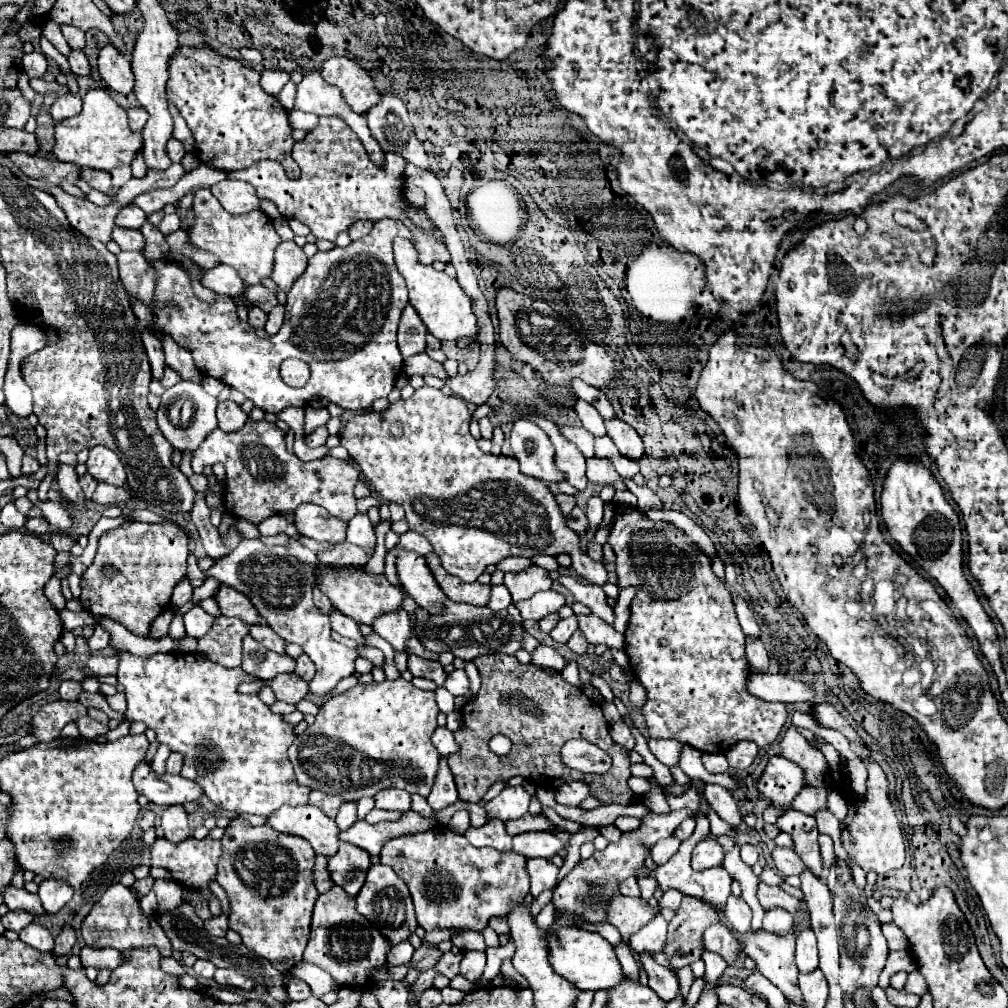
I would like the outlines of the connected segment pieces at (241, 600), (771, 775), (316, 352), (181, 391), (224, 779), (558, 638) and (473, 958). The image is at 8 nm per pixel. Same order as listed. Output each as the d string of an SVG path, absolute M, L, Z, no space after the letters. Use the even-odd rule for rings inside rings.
M220 586L214 600L218 602L218 608L224 616L234 616L234 618L240 618L244 620L246 624L262 624L264 620L258 616L256 608L252 608L252 602L242 594L242 592L236 592L234 588L228 588L228 586Z
M774 756L758 780L758 792L772 804L790 806L794 796L804 788L804 772L798 764Z
M386 218L374 222L374 228L368 236L352 242L346 248L316 252L308 260L308 268L302 272L300 278L296 278L296 284L292 284L292 288L288 290L286 320L278 330L278 334L274 336L268 336L260 328L252 328L248 322L240 322L236 318L236 306L228 296L216 294L214 302L200 300L192 290L190 272L176 266L174 262L168 262L168 258L150 260L158 278L156 278L156 312L154 312L152 328L148 330L154 336L168 334L178 346L186 348L192 354L194 366L200 372L218 378L230 388L236 388L248 400L252 400L256 408L264 412L280 414L284 408L290 406L308 406L312 398L320 398L320 396L342 406L344 410L368 410L374 400L386 398L390 394L398 378L398 372L402 372L402 356L396 342L396 330L398 330L400 314L408 302L408 290L394 262L392 242L396 236L408 236L408 240L414 242L412 232L400 220ZM340 330L344 330L346 334L338 336L336 332ZM286 358L300 358L310 366L312 376L308 386L290 388L288 384L282 382L280 362Z
M180 382L172 388L168 388L164 394L162 394L162 402L160 402L160 408L158 408L158 426L162 430L162 434L166 436L166 440L182 450L182 452L194 452L206 434L210 434L218 424L216 424L216 398L206 394L204 388L196 382Z
M118 652L118 682L124 686L124 694L128 698L128 720L134 722L134 720L142 720L148 728L152 728L158 736L158 742L162 744L168 744L170 750L174 752L180 752L184 754L184 766L182 766L182 776L188 778L188 780L194 780L196 784L200 784L206 792L206 796L226 808L226 810L232 810L232 812L246 812L246 814L260 814L260 816L270 816L272 812L276 812L282 804L288 804L288 806L298 806L298 804L308 804L308 794L310 794L310 788L304 788L302 784L298 784L298 780L294 778L294 770L292 770L292 764L288 760L288 754L286 750L290 748L290 744L294 742L294 732L292 732L292 726L286 724L282 720L280 714L272 714L270 708L256 696L256 694L240 694L238 692L238 684L244 682L244 680L252 680L252 676L248 676L242 668L224 668L224 666L218 666L214 662L210 662L208 658L202 658L200 654L156 654L156 656L148 656L148 658L138 658L138 656L132 656L130 652Z
M570 616L570 618L560 620L556 624L556 628L550 632L550 636L554 638L554 642L566 644L570 640L570 636L576 632L576 628L578 628L578 620L576 620L576 616Z
M468 950L462 954L462 962L460 962L460 974L464 978L468 978L470 982L478 980L484 972L486 966L486 954L484 952L476 952L476 950Z

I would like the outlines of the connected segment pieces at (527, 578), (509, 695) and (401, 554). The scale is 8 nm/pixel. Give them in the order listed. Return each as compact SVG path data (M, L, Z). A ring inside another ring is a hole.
M530 566L528 570L522 572L506 572L504 576L504 586L510 590L512 600L524 600L534 596L540 590L550 590L552 588L552 578L548 576L548 570L540 566Z
M478 656L474 658L474 664L482 676L482 688L478 696L462 708L462 726L454 732L460 752L448 758L460 800L480 802L494 782L522 776L546 790L558 790L562 784L582 780L590 786L590 796L598 798L600 804L636 802L636 794L628 788L628 750L610 738L610 726L594 700L568 684L560 672L534 664L522 666L514 656ZM496 734L504 734L512 742L510 752L504 756L498 756L488 748L488 740ZM570 738L584 738L600 746L610 754L612 768L606 774L584 774L564 766L560 748Z
M400 548L396 556L396 570L406 594L414 598L418 606L426 608L430 614L442 612L446 596L436 584L424 556Z

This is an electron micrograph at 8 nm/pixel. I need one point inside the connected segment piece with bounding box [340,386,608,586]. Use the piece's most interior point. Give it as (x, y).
(475, 509)

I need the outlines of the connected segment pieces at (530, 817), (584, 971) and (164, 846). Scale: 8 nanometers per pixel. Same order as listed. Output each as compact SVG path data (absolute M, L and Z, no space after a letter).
M526 812L522 818L508 820L508 822L506 822L506 832L508 832L510 836L524 834L524 832L536 832L536 830L546 830L546 832L564 832L562 826L550 822L544 814L530 814L530 812Z
M560 928L556 934L548 932L548 958L556 974L566 978L578 990L608 990L622 980L622 966L614 954L614 946L600 934L580 928Z
M190 836L180 844L172 844L166 838L158 838L152 844L150 854L152 854L150 866L168 870L172 880L176 880L182 888L186 888L186 890L194 888L194 892L198 892L206 902L210 902L210 898L212 898L210 882L216 878L216 864L218 864L218 858L222 854L222 846L218 840L212 840L210 836L206 836L204 840L196 840Z

